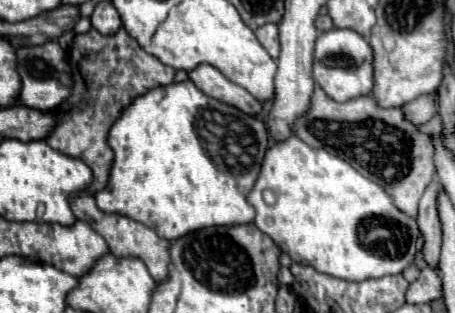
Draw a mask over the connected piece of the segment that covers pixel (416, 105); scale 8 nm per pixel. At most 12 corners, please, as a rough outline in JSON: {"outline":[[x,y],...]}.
{"outline":[[436,94],[408,102],[404,106],[408,120],[424,124],[436,112]]}

